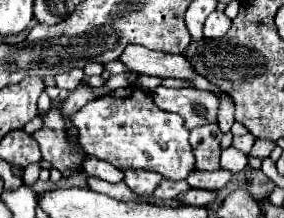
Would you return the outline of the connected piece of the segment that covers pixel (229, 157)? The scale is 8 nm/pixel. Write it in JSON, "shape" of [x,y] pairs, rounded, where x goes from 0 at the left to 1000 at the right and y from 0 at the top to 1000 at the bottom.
{"shape":[[[806,674],[778,702],[778,775],[806,784],[806,794],[842,794],[849,775],[863,775],[870,757],[870,711],[849,702],[827,674]]]}

